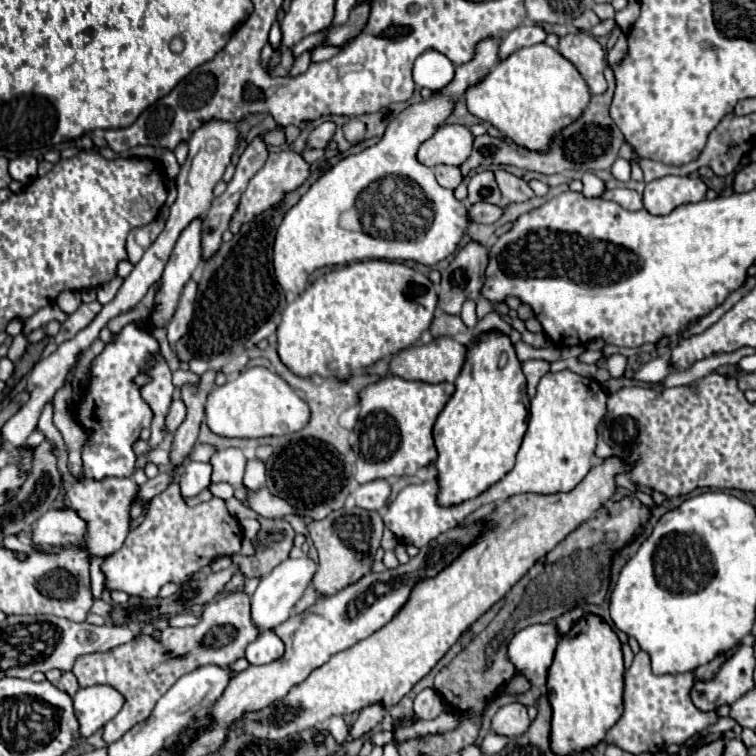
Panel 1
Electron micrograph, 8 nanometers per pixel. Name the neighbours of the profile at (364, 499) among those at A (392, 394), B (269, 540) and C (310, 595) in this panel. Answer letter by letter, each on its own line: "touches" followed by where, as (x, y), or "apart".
A: touches (371, 481)
B: apart
C: apart

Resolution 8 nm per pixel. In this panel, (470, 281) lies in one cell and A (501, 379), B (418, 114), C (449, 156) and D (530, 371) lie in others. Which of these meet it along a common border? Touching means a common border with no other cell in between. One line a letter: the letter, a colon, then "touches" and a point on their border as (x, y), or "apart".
A: apart
B: touches (453, 254)
C: apart
D: apart

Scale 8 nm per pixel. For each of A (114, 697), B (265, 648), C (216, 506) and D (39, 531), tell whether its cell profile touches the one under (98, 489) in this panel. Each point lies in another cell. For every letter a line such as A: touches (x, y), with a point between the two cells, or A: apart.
A: apart
B: apart
C: touches (121, 545)
D: touches (83, 521)

